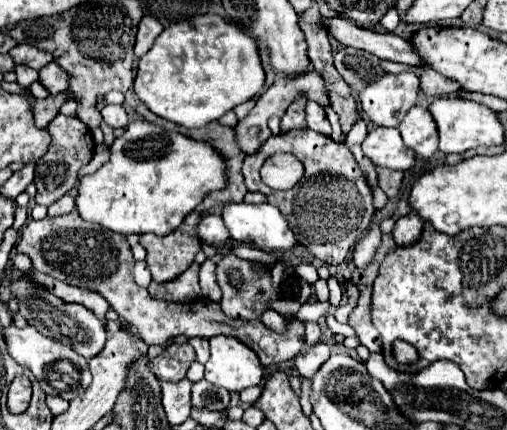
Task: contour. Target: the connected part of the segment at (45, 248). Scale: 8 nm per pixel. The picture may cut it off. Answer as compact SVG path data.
M76 210L66 216L30 220L28 224L24 224L18 242L18 252L28 254L38 272L54 276L56 280L62 280L66 284L96 290L98 294L102 294L110 302L110 306L130 326L138 330L138 336L146 344L164 346L170 336L180 336L180 334L188 338L192 336L212 338L216 334L226 334L226 336L236 336L240 342L252 348L258 354L262 366L276 366L284 360L290 360L304 346L304 324L300 320L290 320L288 330L284 334L278 334L274 330L268 330L260 320L228 318L220 310L218 302L212 302L208 298L182 302L182 304L152 298L146 288L140 288L134 282L132 270L136 260L132 256L132 248L126 236L110 232L98 224L84 222Z

